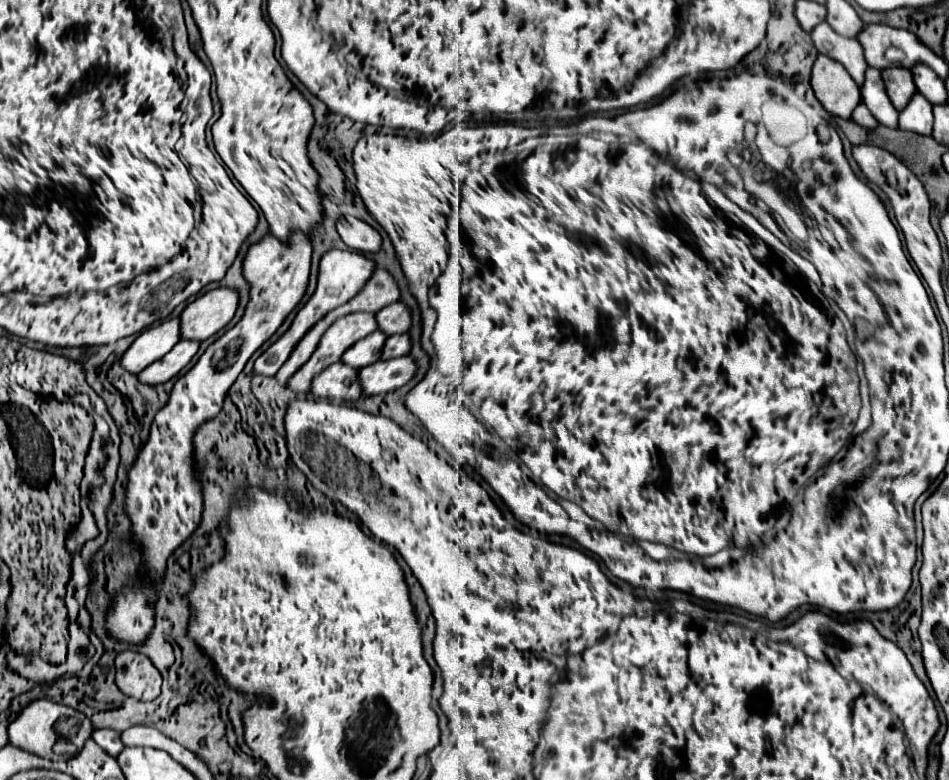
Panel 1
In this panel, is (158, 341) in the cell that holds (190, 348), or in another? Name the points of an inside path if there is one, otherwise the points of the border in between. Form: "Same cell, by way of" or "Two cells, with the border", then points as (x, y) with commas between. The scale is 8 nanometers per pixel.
Two cells, with the border (138, 374), (145, 367), (151, 365), (151, 363), (164, 357), (182, 338)

